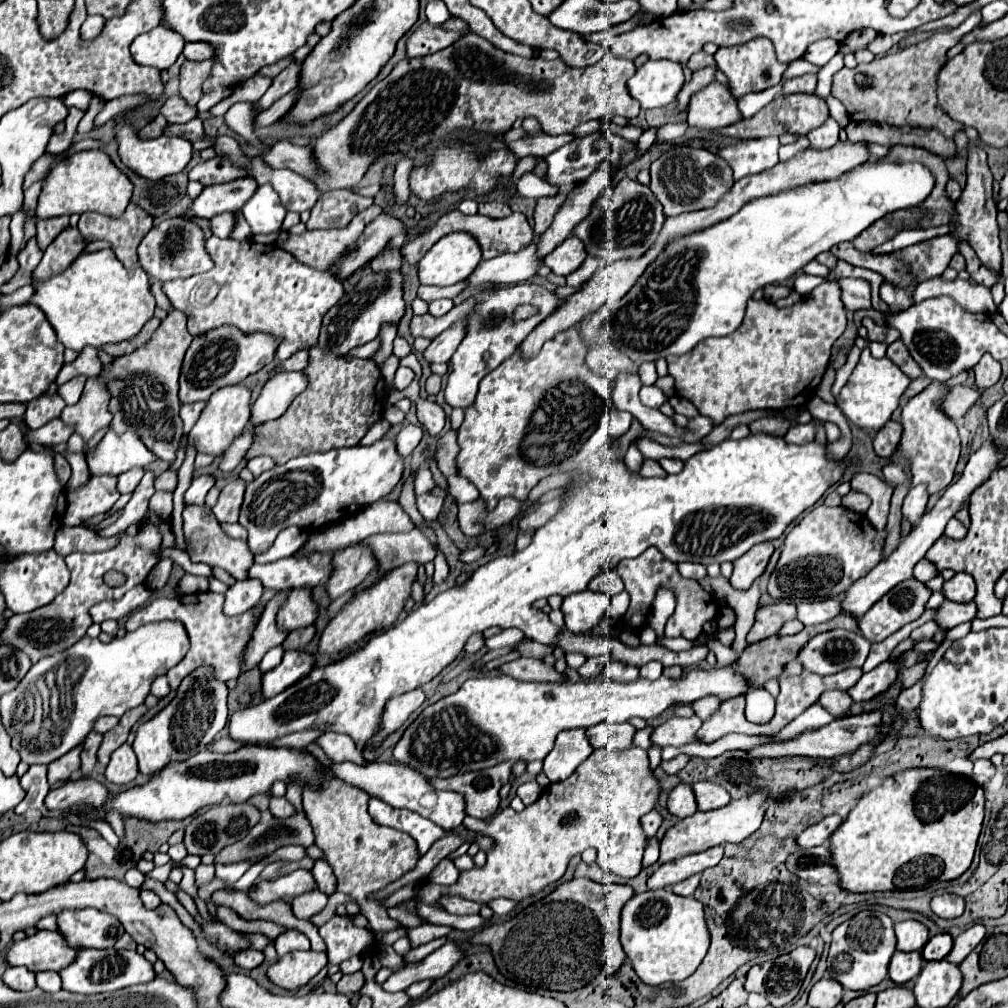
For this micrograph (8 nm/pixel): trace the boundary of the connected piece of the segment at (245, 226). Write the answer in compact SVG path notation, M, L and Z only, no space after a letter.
M241 211L235 212L237 216L235 230L233 230L233 234L231 234L231 238L235 238L235 240L247 240L252 237L251 229L247 221L245 220Z

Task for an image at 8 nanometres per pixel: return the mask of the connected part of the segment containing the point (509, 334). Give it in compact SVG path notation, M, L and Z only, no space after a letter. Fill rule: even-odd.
M537 284L497 286L497 288L487 288L487 290L481 290L481 292L473 294L465 302L453 306L449 310L449 314L445 314L445 316L439 316L439 318L437 316L429 316L429 314L413 316L411 324L409 324L409 330L411 330L413 338L423 336L423 338L435 340L443 330L451 328L457 320L465 320L467 322L467 334L461 340L461 344L455 350L455 354L451 356L451 360L449 360L453 372L449 372L449 378L447 378L445 400L453 408L457 408L457 406L469 408L475 402L475 394L477 394L477 386L479 386L481 378L487 376L491 370L495 370L503 360L513 356L513 352L519 348L519 344L525 340L525 336L543 318L547 318L557 308L557 304L561 304L561 300L551 290L545 290L543 286L537 286ZM521 304L535 306L537 314L529 316L527 320L515 322L513 320L513 312Z

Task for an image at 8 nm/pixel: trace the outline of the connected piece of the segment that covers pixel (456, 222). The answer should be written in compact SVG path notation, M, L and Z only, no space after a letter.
M451 210L451 212L443 214L443 216L437 220L437 224L427 232L427 238L425 238L425 240L419 238L419 240L413 240L411 244L405 244L405 246L401 248L403 258L405 258L409 264L417 264L417 262L427 254L427 250L429 250L441 236L445 236L445 234L449 234L449 232L453 232L453 230L467 230L467 232L471 232L473 236L477 236L477 242L481 244L481 250L483 250L483 258L485 258L485 260L495 258L495 256L499 256L499 254L503 254L503 252L517 252L517 250L525 248L525 246L531 242L531 238L533 238L533 228L529 226L525 214L521 214L521 212L513 212L513 214L507 216L507 218L489 218L489 216L483 216L483 214L465 216L465 214L461 214L459 210Z

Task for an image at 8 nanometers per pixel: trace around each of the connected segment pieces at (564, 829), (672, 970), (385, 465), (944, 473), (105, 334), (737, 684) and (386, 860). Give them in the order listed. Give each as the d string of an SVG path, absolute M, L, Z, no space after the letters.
M609 748L595 750L583 764L569 776L567 780L561 780L557 784L549 784L541 798L533 804L529 804L523 812L515 812L513 808L503 808L497 812L489 822L487 820L477 820L467 816L463 824L469 830L483 832L495 838L497 846L487 852L487 862L481 868L471 868L459 874L459 880L451 886L439 886L439 884L425 884L419 888L419 898L421 902L441 908L439 906L439 896L463 896L469 900L475 900L479 904L487 904L495 898L513 898L513 900L523 900L529 898L537 892L541 892L547 884L557 882L567 866L569 860L575 854L581 854L585 848L595 848L599 852L599 866L603 866L605 872L619 874L625 878L637 876L641 870L641 860L643 860L643 850L645 850L645 832L641 832L641 816L645 816L649 810L653 810L659 802L659 778L655 778L647 752L643 748L627 748L621 752L609 752Z
M647 890L631 898L621 912L621 944L629 960L633 960L633 968L637 976L651 986L659 986L663 982L679 982L693 974L709 948L709 928L705 924L705 910L699 900L693 896L677 896L669 890Z
M381 438L371 446L357 444L299 456L287 464L263 472L259 478L247 484L239 516L239 522L249 532L249 550L253 554L267 552L277 534L287 526L321 528L329 522L353 516L365 504L387 496L401 480L401 472L403 458L397 456L395 442L387 438Z
M935 380L929 384L929 388L907 400L901 414L901 426L903 426L901 442L891 456L891 462L883 466L883 480L887 484L895 488L903 484L907 484L909 488L915 488L917 484L925 484L929 494L937 494L951 484L959 460L961 438L955 422L941 408L941 400L947 394L949 394L947 382Z
M111 248L81 254L65 272L37 282L29 302L45 312L57 332L57 340L75 352L81 352L85 346L101 348L107 342L129 340L155 314L155 296L149 290L147 272L141 266L127 270Z
M693 668L689 676L681 680L661 676L655 682L635 680L629 684L603 678L555 684L519 682L503 674L469 678L455 694L427 706L409 724L393 750L393 758L425 778L449 778L483 770L505 760L543 760L561 730L589 728L603 720L627 722L633 716L649 720L675 702L695 702L707 694L717 694L725 702L747 690L745 678L733 668Z
M333 780L325 784L321 792L313 792L307 788L303 790L303 810L307 818L311 820L311 826L315 832L315 844L323 850L325 858L329 860L329 866L333 868L333 874L337 878L337 892L351 896L359 904L361 914L369 920L375 932L391 932L391 930L397 930L401 924L389 918L387 906L383 906L385 898L373 898L373 896L381 892L383 888L387 888L391 882L399 880L409 870L413 870L419 862L419 850L417 850L417 842L409 834L399 832L389 826L375 824L367 812L367 800L369 800L367 792L361 792L361 788L353 788L351 784L345 784L343 780Z

